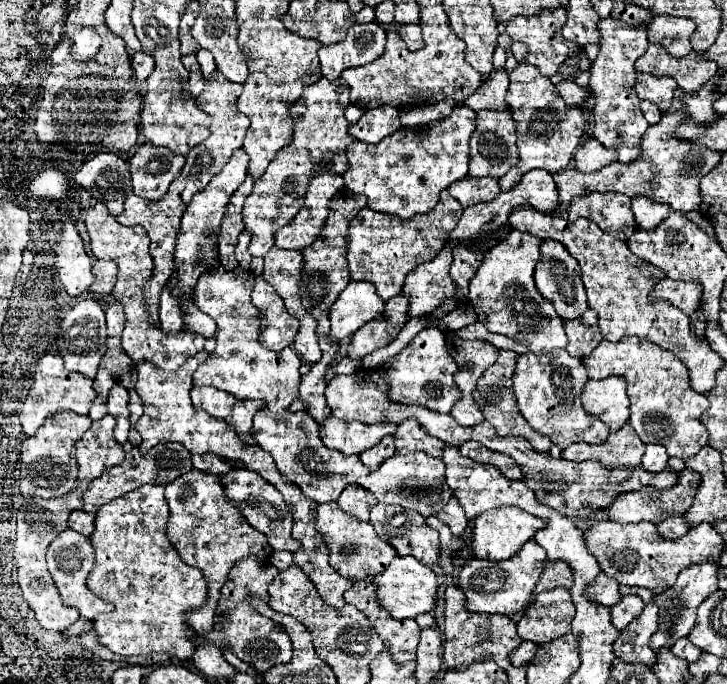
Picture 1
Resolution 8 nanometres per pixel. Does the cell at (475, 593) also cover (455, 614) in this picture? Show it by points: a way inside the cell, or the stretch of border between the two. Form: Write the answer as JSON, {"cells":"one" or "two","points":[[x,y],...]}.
{"cells":"two","points":[[455,583],[457,587],[460,588],[460,590],[464,593],[464,608],[468,612],[508,615]]}

